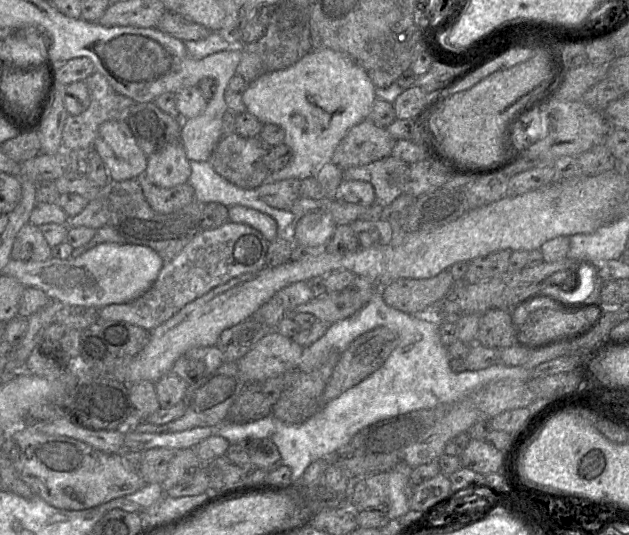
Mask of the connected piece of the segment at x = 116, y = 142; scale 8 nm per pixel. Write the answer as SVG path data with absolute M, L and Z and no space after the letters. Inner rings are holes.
M106 121L98 129L93 149L103 160L110 181L136 179L145 173L147 156L125 121Z

